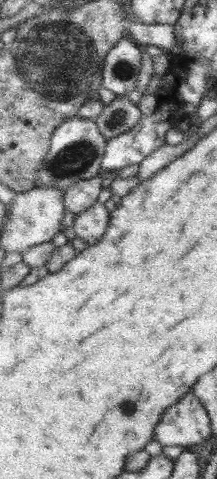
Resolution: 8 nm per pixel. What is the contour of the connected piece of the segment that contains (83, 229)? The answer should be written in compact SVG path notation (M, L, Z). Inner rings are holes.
M98 202L94 207L76 215L75 233L94 246L105 237L111 222L112 213L104 203Z

